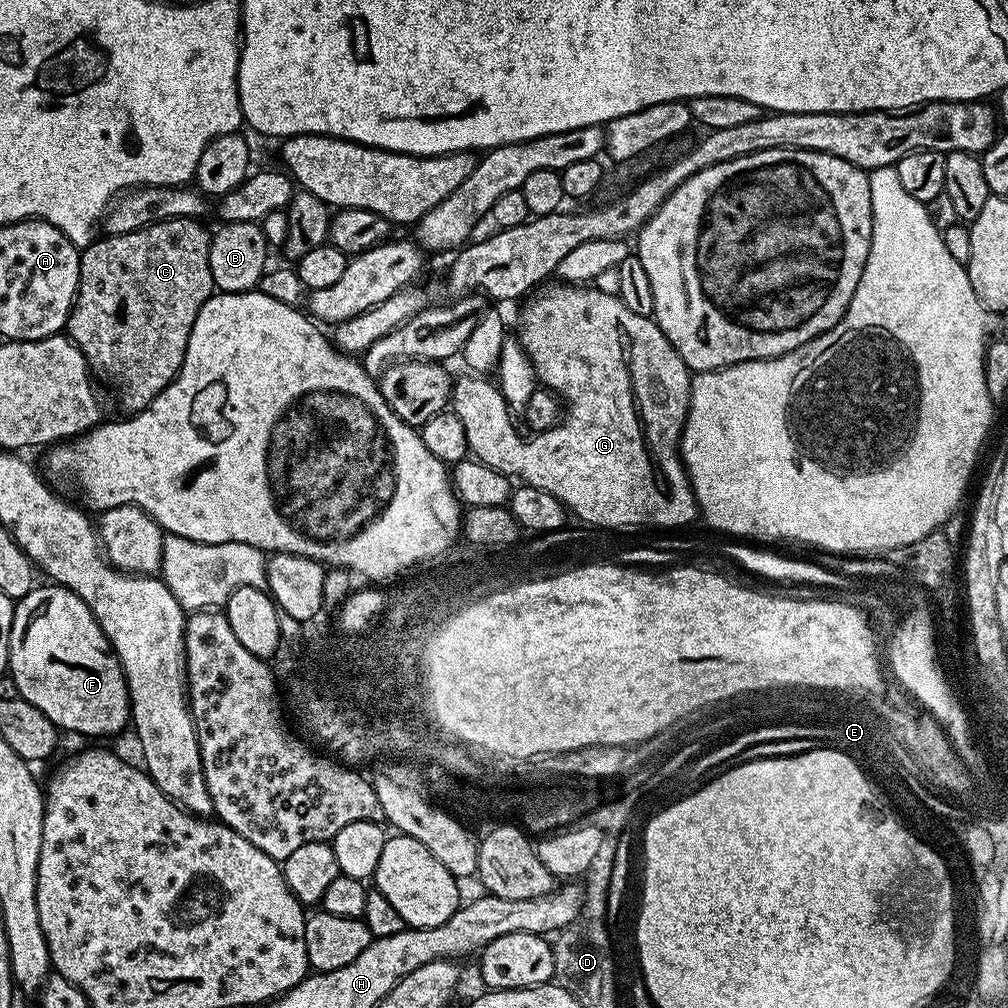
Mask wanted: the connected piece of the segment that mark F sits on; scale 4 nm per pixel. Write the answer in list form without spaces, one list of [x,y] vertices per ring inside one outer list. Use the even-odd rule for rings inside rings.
[[[33,587],[30,594],[15,601],[12,610],[8,672],[18,686],[20,699],[38,706],[65,733],[112,736],[127,729],[128,683],[106,634],[82,598],[68,588],[47,587]]]

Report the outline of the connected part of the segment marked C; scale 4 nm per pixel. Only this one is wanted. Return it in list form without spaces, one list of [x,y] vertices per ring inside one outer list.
[[[186,218],[158,220],[155,224],[148,224],[145,228],[139,228],[130,234],[105,235],[103,238],[97,238],[81,251],[80,281],[76,291],[76,300],[72,304],[72,313],[68,315],[66,335],[68,339],[75,342],[78,350],[82,350],[95,379],[105,380],[116,391],[116,400],[125,408],[125,413],[135,414],[142,411],[146,406],[150,406],[150,402],[154,402],[154,398],[158,398],[158,394],[162,394],[162,390],[170,386],[170,382],[179,374],[182,362],[186,358],[186,346],[190,342],[190,330],[194,326],[194,318],[198,318],[198,310],[202,310],[204,303],[214,295],[214,285],[210,274],[212,237],[209,229],[204,229],[202,225],[200,220]]]

